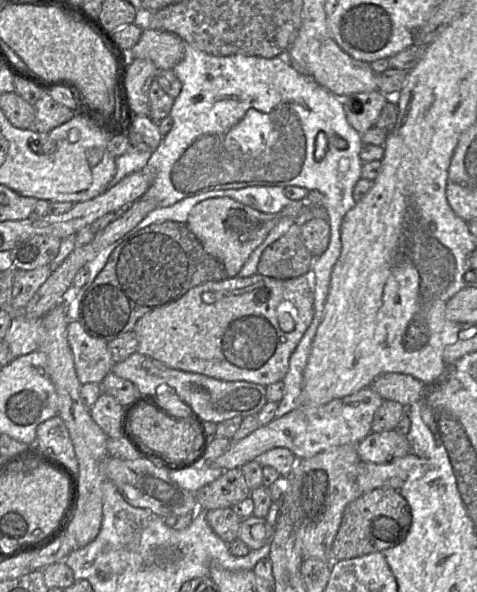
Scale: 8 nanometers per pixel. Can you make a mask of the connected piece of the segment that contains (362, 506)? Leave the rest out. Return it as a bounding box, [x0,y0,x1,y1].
[332,488,412,561]

